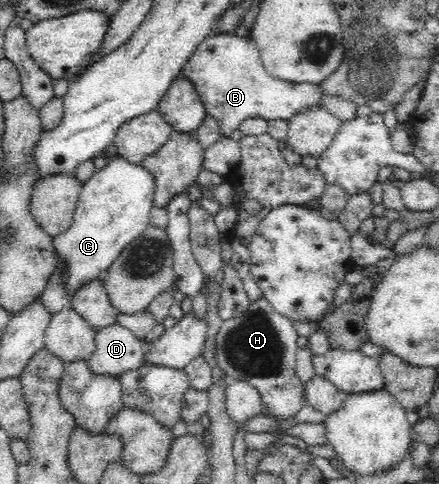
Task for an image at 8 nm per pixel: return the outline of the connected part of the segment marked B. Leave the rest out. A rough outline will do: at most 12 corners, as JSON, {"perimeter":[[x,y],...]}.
{"perimeter":[[213,31],[182,67],[221,135],[321,105],[269,75],[255,40]]}

